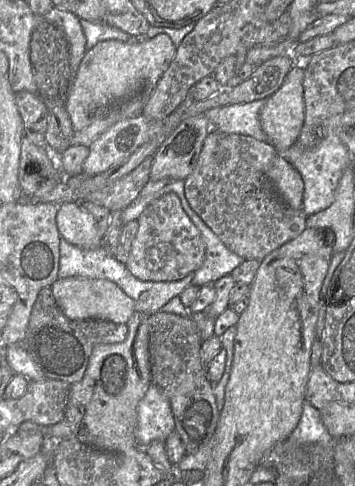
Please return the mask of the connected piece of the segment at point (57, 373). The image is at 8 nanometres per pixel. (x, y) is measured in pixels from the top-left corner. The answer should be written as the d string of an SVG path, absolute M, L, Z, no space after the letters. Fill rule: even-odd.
M44 287L33 304L24 340L30 357L46 378L73 384L83 378L89 356L96 345L121 342L126 334L126 324L94 319L73 320L66 317L58 307L51 287Z

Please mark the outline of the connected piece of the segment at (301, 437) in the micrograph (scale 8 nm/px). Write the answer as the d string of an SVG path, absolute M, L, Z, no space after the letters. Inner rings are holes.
M305 400L300 420L285 441L288 445L305 447L313 444L333 445L334 440L322 422L320 410Z

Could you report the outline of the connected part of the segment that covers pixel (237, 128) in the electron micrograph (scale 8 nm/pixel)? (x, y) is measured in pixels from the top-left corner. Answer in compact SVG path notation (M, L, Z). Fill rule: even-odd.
M265 99L209 109L204 113L216 129L225 133L241 134L268 142L260 123L260 111Z

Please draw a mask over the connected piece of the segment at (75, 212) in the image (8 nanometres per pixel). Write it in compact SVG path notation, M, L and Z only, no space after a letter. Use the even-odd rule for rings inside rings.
M66 202L56 206L56 226L62 238L83 249L101 246L94 218L79 203Z

